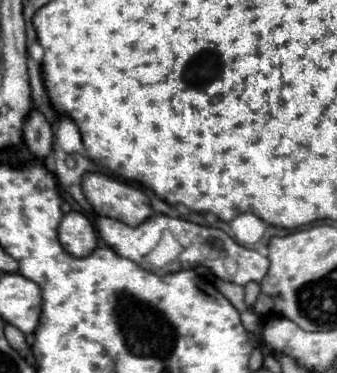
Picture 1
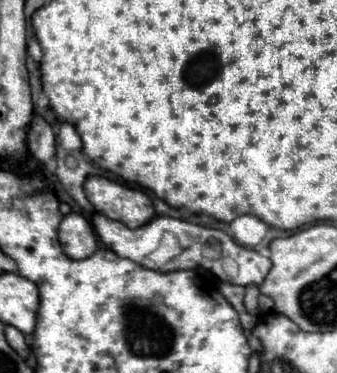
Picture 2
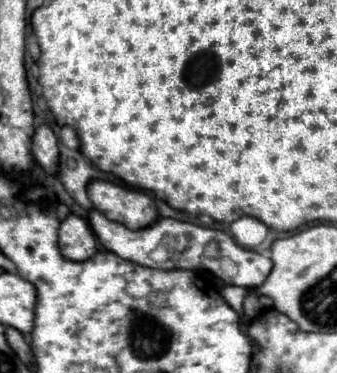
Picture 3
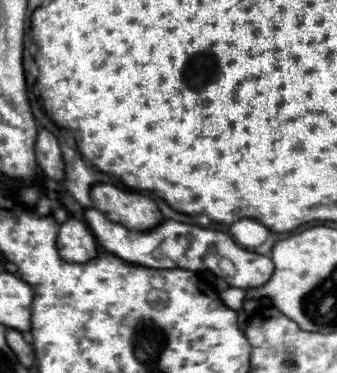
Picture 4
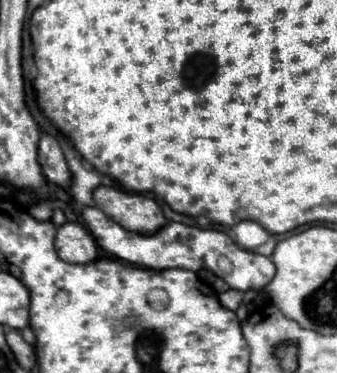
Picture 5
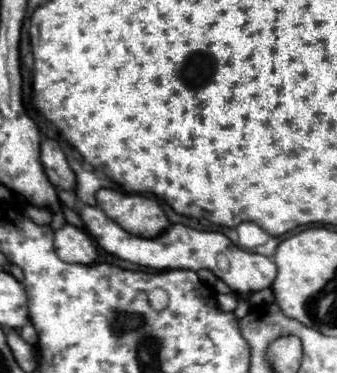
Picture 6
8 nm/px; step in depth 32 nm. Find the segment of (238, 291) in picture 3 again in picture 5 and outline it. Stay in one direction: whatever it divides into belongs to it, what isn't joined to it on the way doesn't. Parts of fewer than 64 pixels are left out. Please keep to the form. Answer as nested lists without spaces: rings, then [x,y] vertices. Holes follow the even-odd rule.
[[[228,290],[228,292],[220,294],[218,300],[220,300],[220,304],[222,304],[226,310],[236,310],[236,306],[242,302],[242,292],[238,292],[238,290]]]

